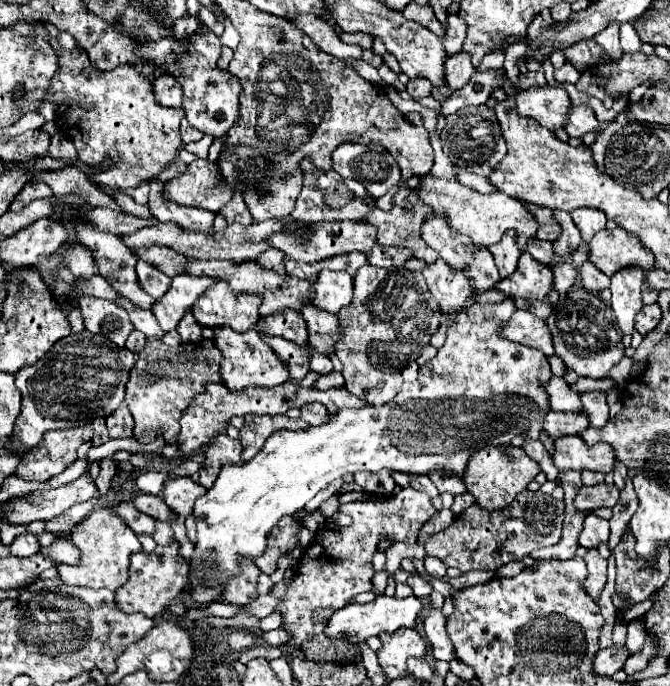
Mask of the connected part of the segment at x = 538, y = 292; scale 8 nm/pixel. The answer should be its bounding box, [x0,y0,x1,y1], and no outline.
[496,251,554,299]

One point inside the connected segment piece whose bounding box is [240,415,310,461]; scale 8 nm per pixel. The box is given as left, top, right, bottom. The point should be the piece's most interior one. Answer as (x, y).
(258, 428)

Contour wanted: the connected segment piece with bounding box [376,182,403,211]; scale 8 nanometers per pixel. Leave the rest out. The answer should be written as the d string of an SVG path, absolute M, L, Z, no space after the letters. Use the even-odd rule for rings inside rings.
M400 182L396 187L392 188L386 195L376 199L376 206L383 211L389 211L393 207L392 199L394 194L399 190L403 185L403 182Z

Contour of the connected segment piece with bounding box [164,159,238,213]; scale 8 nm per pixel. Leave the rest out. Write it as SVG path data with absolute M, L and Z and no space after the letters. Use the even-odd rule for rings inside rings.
M196 159L188 165L182 177L174 177L164 185L164 193L170 201L180 205L218 213L238 191L232 187L234 183L226 183L224 177L222 182L216 183L218 174L221 174L218 161L210 163L208 159Z

